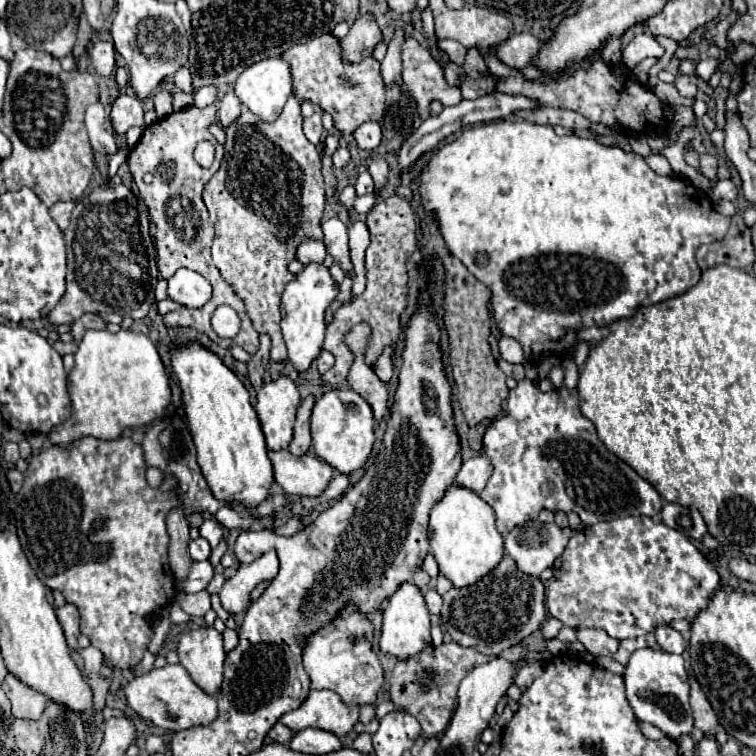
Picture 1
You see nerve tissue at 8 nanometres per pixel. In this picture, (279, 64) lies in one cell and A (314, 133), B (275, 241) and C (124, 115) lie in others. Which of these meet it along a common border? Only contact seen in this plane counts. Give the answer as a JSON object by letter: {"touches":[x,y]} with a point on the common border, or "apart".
{"A":"apart","B":{"touches":[262,120]},"C":"apart"}

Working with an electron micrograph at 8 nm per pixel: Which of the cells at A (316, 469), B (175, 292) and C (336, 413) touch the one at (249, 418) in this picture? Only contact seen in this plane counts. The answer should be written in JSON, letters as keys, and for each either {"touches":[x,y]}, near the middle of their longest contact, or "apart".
{"A":{"touches":[271,466]},"B":"apart","C":"apart"}

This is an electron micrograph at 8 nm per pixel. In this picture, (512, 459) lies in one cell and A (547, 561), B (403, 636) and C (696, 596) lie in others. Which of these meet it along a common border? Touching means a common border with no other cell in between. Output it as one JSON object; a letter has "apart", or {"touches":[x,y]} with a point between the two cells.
{"A":{"touches":[519,524]},"B":"apart","C":{"touches":[620,517]}}

